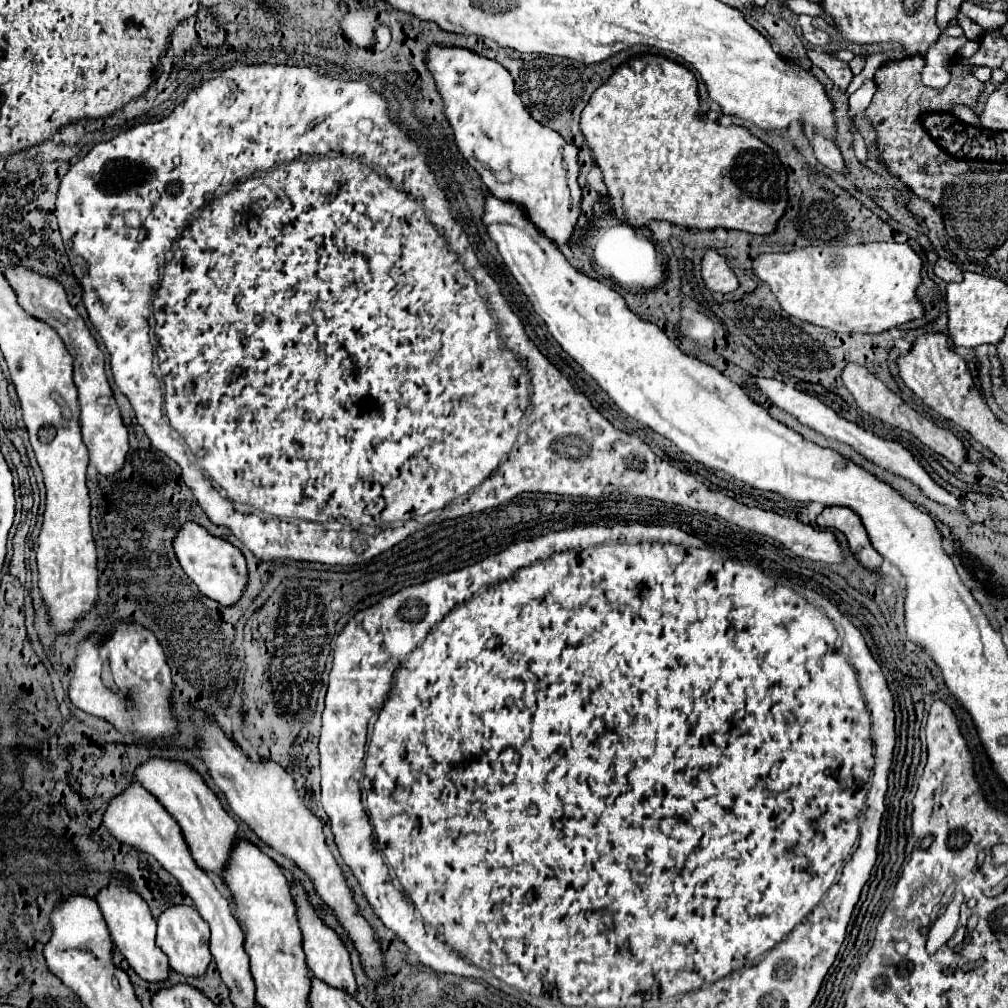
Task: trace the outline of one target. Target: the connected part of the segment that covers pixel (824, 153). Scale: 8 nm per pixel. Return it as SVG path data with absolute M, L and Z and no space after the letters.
M813 134L813 136L811 136L811 146L813 146L813 150L815 150L815 158L817 158L823 166L827 166L827 168L831 168L831 170L835 170L835 172L847 174L847 172L845 172L843 156L841 156L839 148L835 146L835 142L823 138L821 134Z

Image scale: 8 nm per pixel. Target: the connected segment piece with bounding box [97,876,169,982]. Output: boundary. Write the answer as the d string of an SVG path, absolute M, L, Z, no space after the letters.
M117 876L109 888L97 894L97 904L101 906L115 948L127 958L131 968L147 982L165 982L169 978L169 962L155 944L155 920L145 900L141 900L139 894L133 894L133 890L125 886L125 878Z

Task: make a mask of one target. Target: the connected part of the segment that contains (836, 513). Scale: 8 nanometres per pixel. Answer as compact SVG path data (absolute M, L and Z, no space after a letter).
M827 506L819 516L817 516L817 524L821 528L835 528L839 532L843 532L849 540L851 550L855 552L855 556L859 558L859 562L865 568L879 568L883 558L879 556L879 552L871 546L869 536L865 532L865 526L859 518L859 514L855 514L851 508L841 508L841 506Z

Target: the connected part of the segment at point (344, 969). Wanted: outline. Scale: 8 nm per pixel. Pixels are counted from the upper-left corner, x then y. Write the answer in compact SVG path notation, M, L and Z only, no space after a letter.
M291 884L291 892L295 896L295 904L297 904L297 916L299 916L299 926L303 932L303 950L307 956L307 966L313 972L315 978L321 978L325 984L339 988L347 994L355 994L357 984L355 984L355 976L351 970L351 960L349 960L349 952L345 950L343 942L339 940L339 936L335 934L335 930L327 928L321 918L317 916L317 910L307 902L307 894L303 892L303 888L299 884Z

